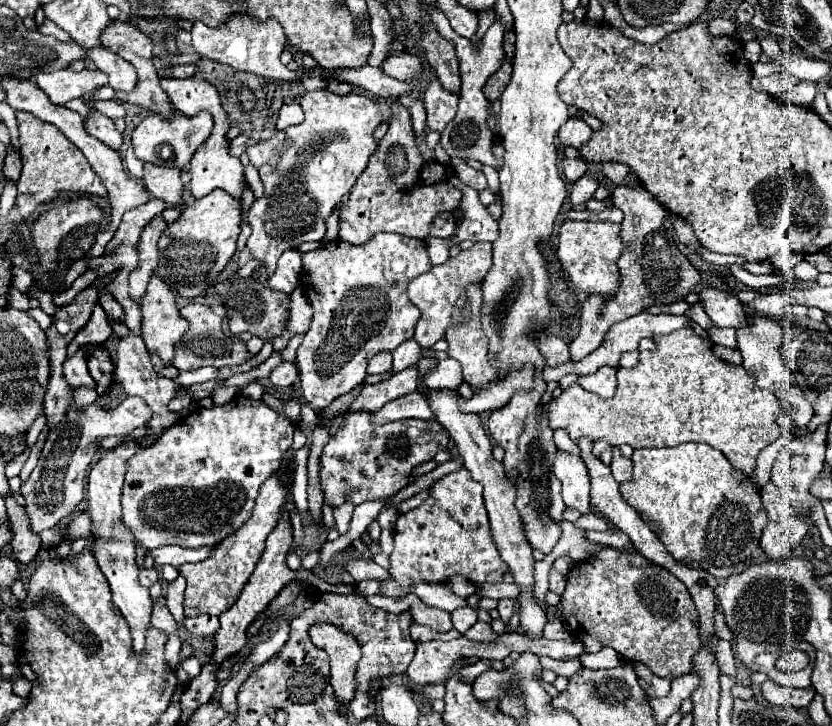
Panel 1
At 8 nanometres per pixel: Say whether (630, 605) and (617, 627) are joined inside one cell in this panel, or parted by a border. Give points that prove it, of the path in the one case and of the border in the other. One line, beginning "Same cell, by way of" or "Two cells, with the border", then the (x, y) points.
Same cell, by way of (618, 616)

